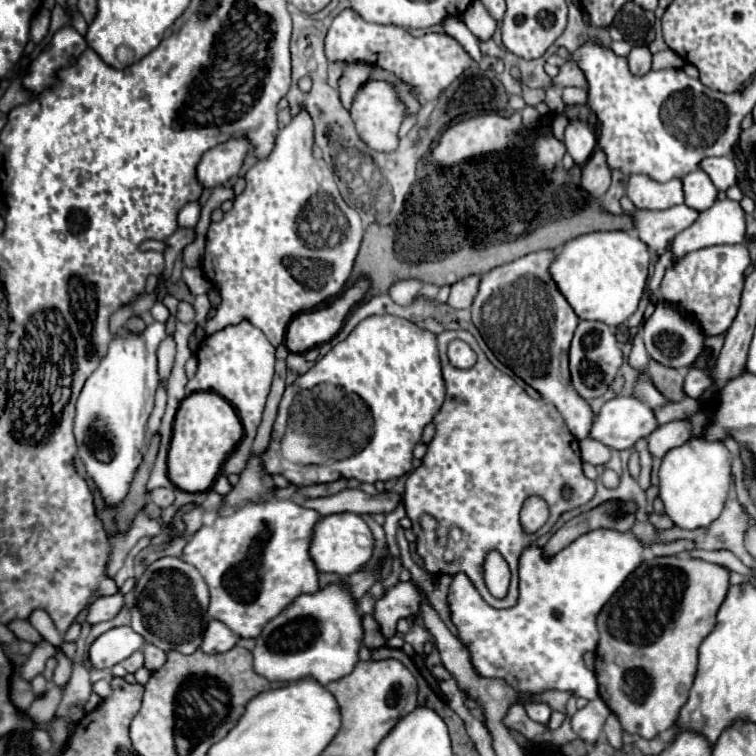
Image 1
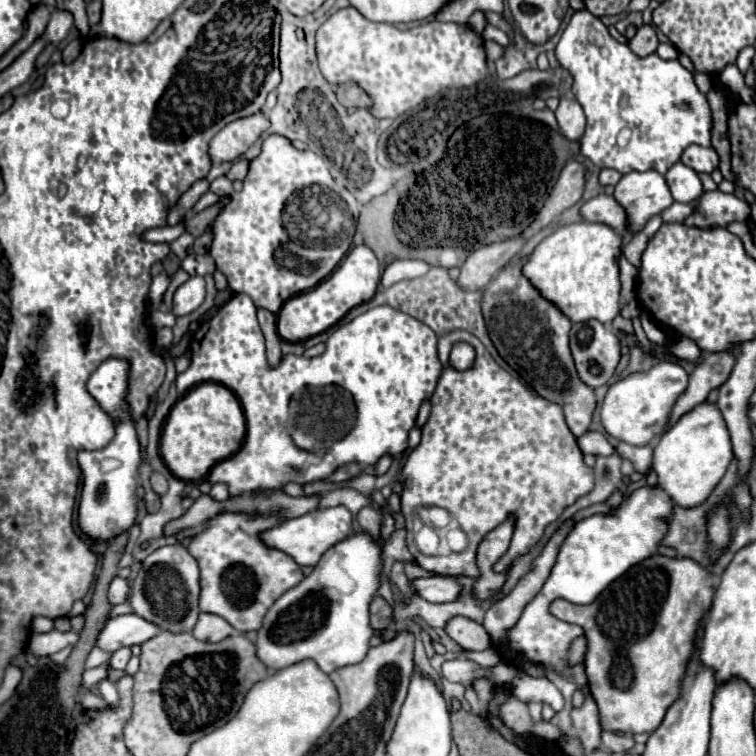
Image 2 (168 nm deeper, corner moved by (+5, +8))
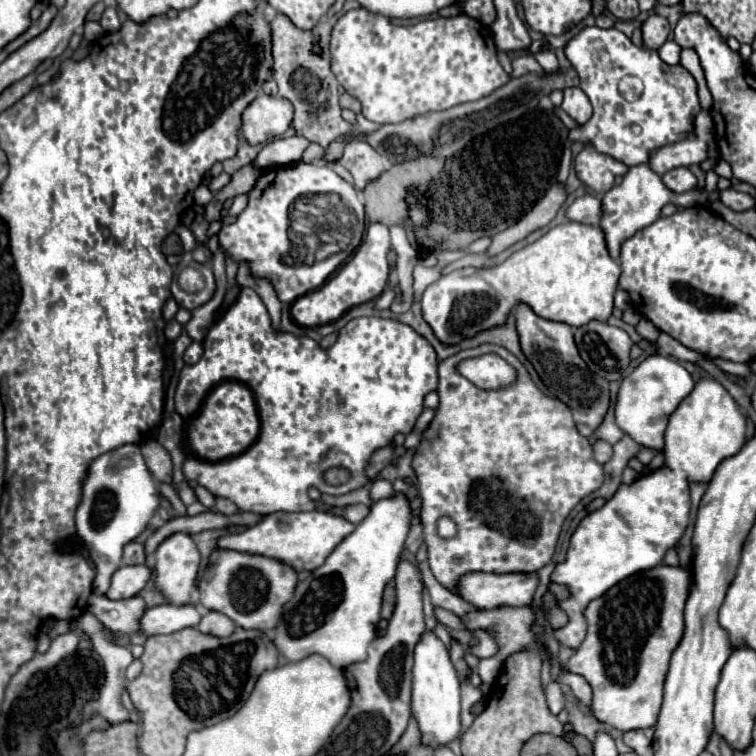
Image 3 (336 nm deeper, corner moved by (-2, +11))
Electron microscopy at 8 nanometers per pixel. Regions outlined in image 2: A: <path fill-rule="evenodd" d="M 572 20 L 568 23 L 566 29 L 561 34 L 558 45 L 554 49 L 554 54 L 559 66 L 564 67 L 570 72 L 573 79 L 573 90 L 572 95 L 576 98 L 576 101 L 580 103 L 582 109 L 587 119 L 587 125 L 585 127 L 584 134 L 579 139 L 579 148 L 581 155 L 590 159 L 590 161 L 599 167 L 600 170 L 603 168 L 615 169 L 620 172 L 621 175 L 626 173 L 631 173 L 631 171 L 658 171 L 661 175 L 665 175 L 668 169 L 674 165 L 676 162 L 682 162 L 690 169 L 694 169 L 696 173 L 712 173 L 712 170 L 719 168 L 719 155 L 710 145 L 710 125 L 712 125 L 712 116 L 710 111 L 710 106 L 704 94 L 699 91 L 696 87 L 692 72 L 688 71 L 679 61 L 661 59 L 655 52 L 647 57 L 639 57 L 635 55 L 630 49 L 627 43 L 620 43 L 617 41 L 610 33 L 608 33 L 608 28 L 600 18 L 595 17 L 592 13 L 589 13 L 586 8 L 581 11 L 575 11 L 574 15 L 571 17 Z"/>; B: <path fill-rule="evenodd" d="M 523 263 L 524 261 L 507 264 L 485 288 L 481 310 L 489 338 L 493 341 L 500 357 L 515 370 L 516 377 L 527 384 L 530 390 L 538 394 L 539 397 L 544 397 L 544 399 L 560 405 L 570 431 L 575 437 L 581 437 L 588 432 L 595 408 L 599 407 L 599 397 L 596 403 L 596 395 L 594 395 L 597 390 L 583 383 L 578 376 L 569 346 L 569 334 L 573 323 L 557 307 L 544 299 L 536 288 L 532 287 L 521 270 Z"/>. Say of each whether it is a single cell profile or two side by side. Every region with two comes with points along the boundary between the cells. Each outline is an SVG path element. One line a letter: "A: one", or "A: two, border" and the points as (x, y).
A: two, border (707, 147), (693, 143), (682, 152), (679, 156), (679, 161)
B: one

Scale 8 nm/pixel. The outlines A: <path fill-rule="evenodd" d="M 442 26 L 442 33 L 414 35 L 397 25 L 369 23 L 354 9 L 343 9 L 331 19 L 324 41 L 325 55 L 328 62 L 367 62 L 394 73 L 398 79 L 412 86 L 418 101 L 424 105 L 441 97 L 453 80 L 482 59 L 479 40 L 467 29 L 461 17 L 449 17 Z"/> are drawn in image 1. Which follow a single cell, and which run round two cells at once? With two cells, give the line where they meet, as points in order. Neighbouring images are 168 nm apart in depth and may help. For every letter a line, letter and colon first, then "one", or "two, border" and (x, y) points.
A: two, border (443, 32), (449, 34), (474, 61)

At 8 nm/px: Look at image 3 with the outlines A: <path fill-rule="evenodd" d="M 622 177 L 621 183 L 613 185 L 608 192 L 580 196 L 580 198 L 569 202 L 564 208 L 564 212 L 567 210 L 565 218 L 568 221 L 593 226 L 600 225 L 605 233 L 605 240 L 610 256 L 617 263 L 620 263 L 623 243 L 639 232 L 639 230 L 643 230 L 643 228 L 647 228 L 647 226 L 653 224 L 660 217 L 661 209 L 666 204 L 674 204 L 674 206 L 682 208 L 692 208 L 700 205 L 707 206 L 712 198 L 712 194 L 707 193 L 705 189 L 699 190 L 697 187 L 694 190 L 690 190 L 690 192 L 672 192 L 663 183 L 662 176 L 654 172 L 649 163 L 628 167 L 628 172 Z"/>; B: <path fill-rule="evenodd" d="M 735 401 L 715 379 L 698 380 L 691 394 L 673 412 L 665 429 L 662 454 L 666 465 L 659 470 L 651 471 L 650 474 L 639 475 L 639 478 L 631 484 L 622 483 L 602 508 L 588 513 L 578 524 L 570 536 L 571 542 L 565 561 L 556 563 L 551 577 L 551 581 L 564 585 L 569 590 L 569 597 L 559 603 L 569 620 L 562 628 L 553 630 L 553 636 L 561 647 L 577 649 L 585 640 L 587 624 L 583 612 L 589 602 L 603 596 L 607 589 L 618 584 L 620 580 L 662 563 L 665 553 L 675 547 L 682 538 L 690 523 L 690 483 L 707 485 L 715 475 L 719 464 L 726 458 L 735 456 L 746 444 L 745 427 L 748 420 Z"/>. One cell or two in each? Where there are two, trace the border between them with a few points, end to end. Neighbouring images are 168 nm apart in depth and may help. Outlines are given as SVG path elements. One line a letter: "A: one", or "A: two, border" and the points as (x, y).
A: two, border (601, 194), (602, 215), (600, 217), (600, 224)
B: two, border (665, 465), (672, 470), (680, 470), (689, 483)

